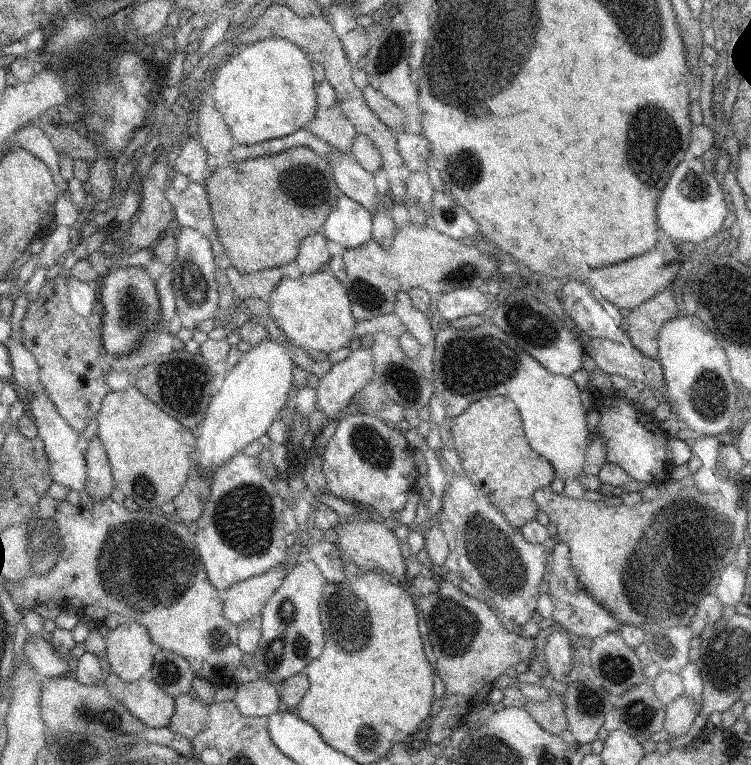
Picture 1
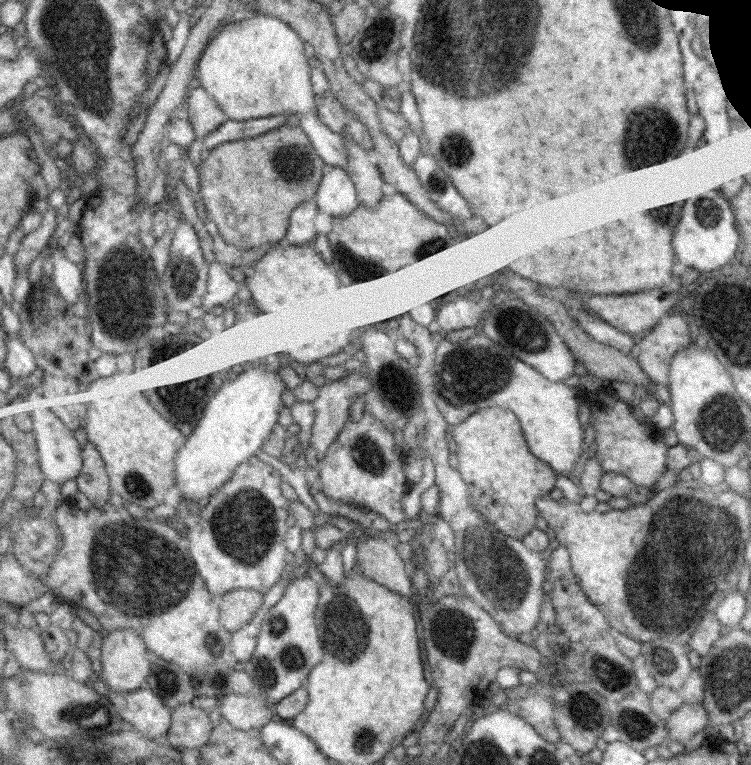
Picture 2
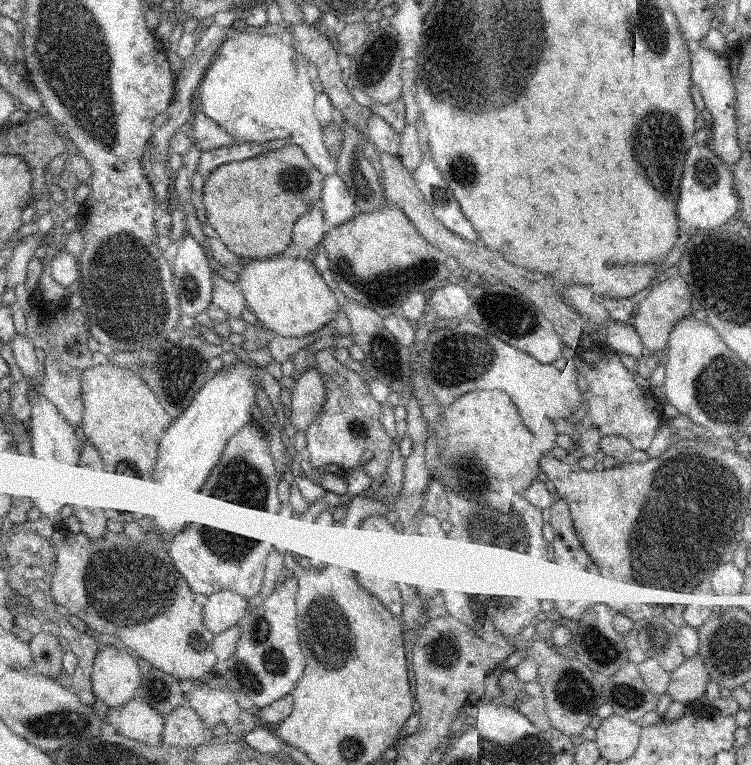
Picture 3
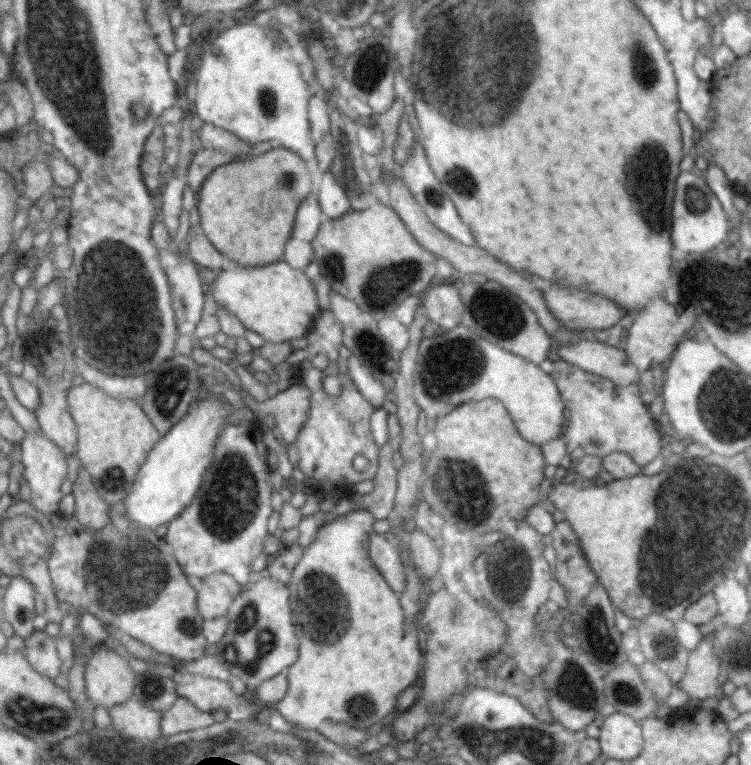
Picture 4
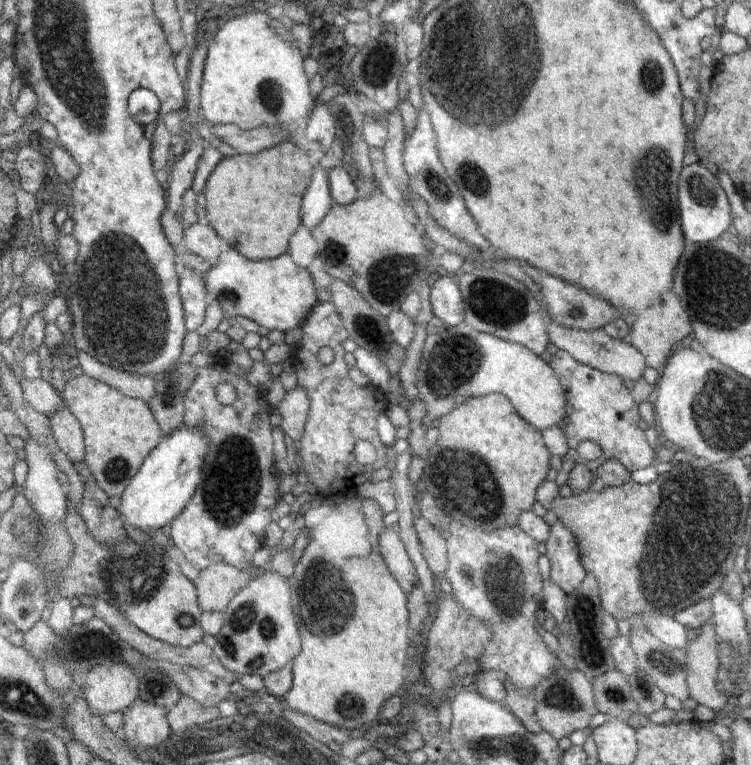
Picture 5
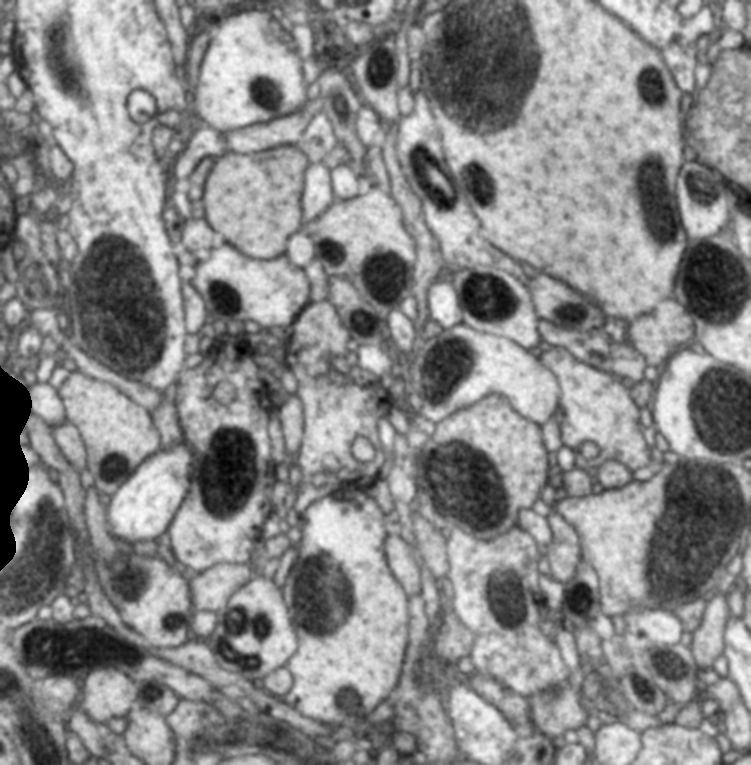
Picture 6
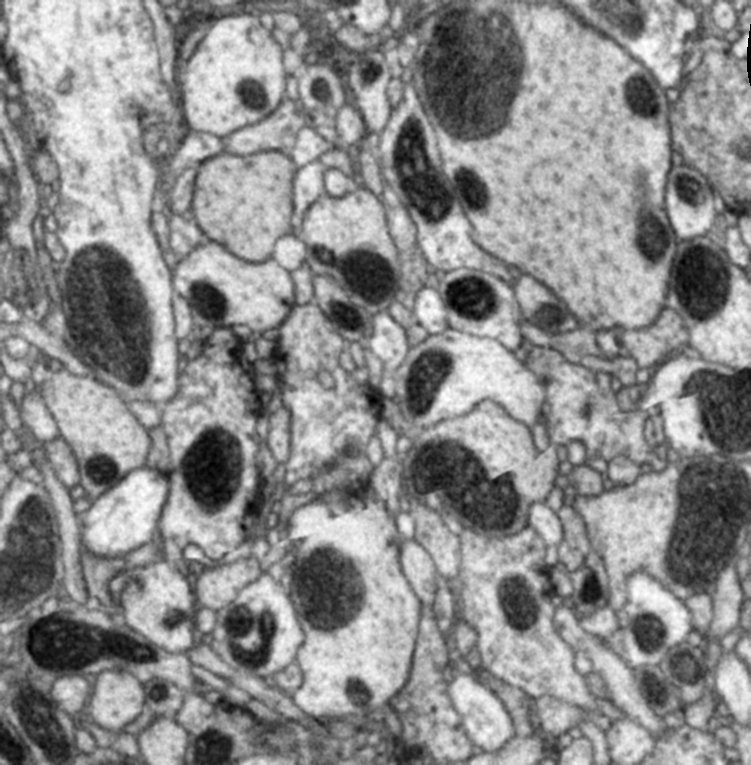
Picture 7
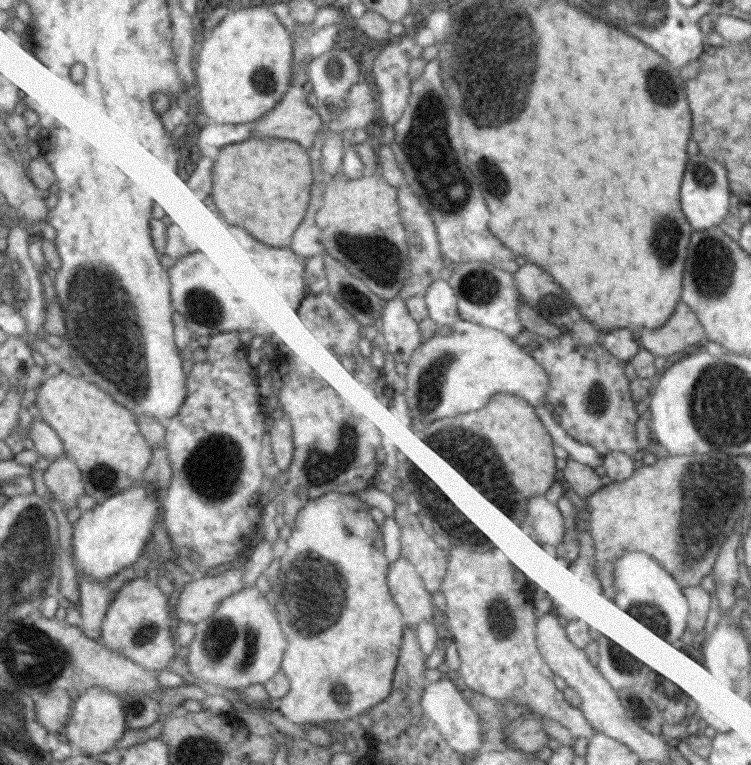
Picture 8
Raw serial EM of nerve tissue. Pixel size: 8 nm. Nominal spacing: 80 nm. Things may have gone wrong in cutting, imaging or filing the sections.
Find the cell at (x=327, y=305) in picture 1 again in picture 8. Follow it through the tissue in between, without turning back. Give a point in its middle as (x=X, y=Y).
(x=219, y=296)

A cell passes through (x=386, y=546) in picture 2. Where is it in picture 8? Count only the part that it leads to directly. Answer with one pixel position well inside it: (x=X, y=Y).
(x=407, y=588)

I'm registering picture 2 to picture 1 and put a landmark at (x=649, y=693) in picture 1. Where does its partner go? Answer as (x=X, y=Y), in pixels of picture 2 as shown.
(x=651, y=706)

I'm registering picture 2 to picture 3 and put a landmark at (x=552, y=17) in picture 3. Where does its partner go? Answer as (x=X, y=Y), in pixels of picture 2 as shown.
(x=547, y=5)

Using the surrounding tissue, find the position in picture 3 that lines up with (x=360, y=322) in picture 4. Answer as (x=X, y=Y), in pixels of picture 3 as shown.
(x=365, y=318)

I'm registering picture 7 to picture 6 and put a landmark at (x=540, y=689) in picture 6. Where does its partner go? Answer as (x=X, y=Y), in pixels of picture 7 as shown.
(x=550, y=685)

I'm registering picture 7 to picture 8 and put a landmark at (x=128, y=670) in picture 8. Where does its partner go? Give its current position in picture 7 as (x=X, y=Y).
(x=146, y=657)

